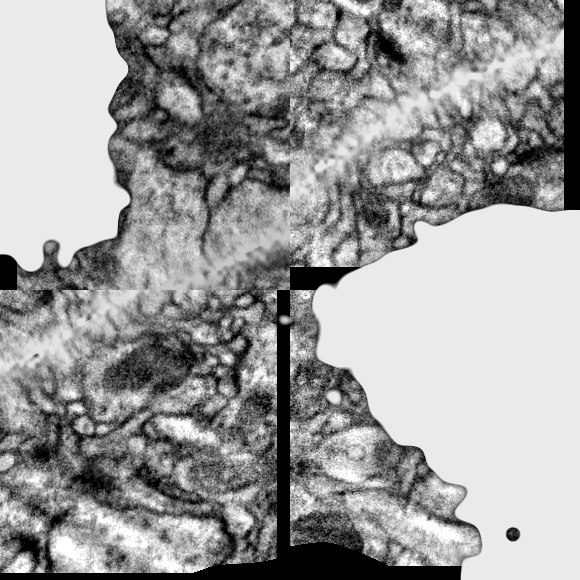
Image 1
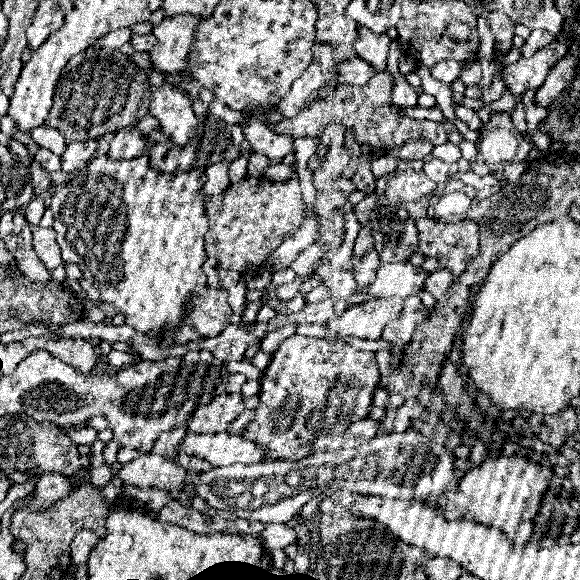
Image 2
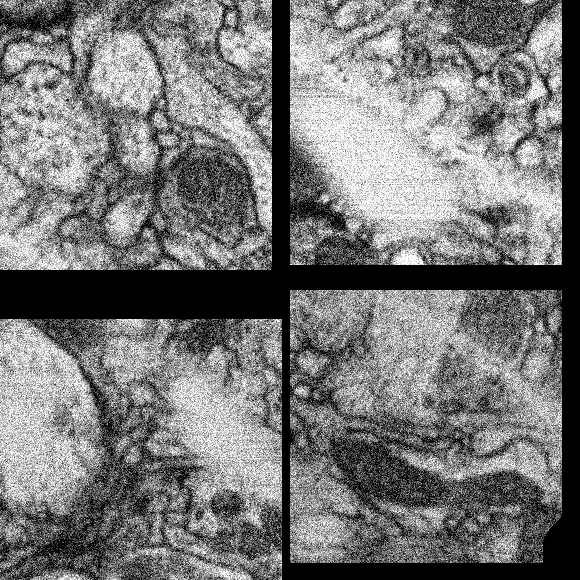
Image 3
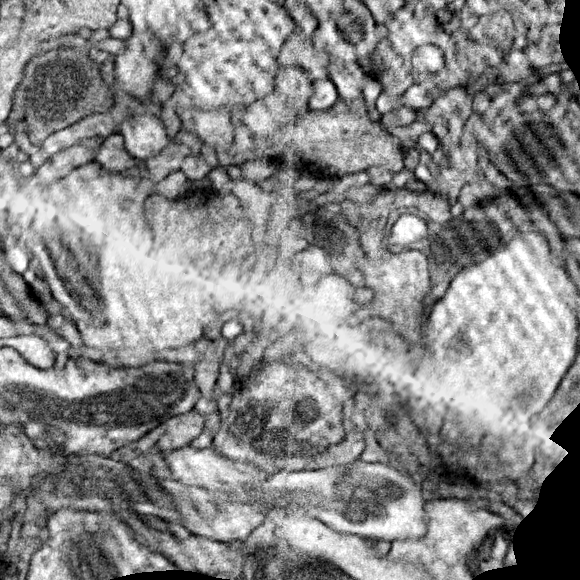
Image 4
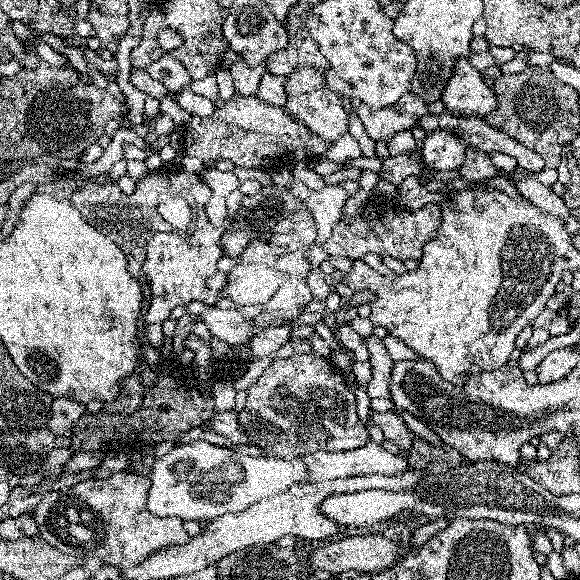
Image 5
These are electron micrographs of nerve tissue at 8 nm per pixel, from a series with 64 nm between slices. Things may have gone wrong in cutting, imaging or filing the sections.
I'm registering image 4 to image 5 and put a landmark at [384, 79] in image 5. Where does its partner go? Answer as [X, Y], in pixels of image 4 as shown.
[213, 75]

